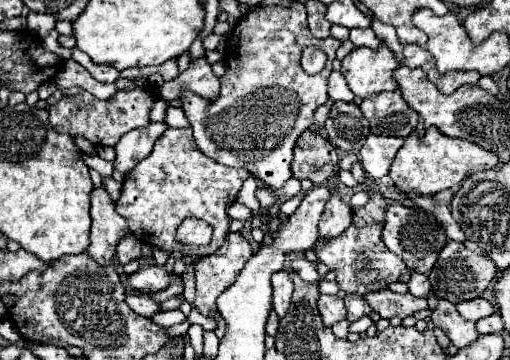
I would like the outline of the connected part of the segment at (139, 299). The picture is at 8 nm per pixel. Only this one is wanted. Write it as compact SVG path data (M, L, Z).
M126 294L126 304L136 312L136 314L140 314L140 316L144 316L144 318L150 318L152 314L156 314L156 312L160 312L160 304L156 304L156 302L152 302L148 296L144 296L144 294Z

